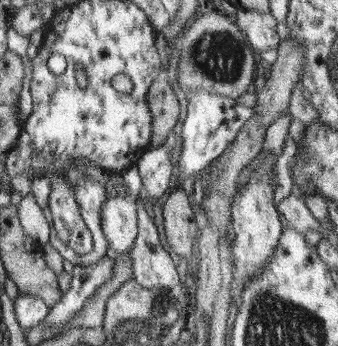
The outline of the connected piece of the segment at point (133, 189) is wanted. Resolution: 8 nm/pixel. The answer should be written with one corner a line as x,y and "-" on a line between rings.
137,162
123,170
121,175
129,190
122,198
105,200
100,211
100,223
109,249
124,254
131,252
139,234
136,198
142,192
143,184

